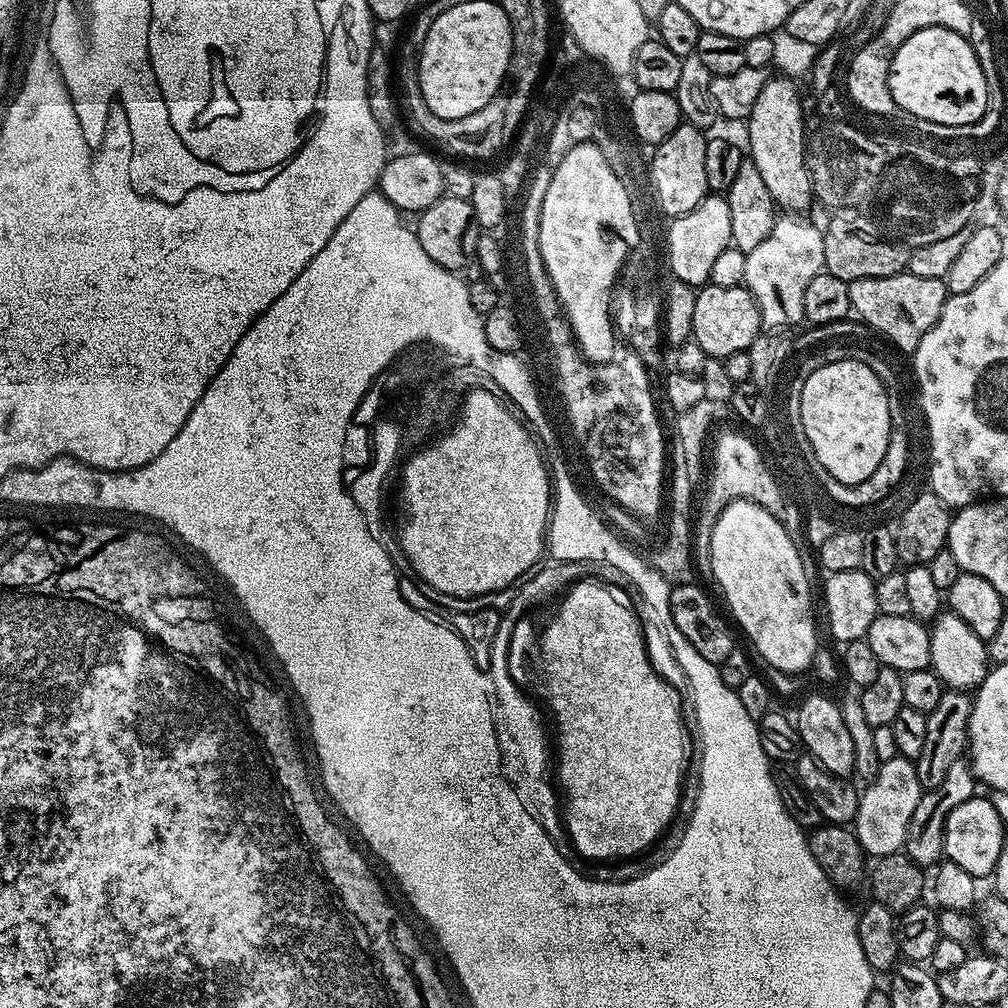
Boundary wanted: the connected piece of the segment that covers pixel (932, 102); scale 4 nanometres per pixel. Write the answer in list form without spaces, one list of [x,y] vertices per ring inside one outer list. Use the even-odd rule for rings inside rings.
[[[938,26],[906,38],[888,68],[888,89],[897,109],[944,126],[978,122],[986,114],[987,84],[973,45],[969,37]]]

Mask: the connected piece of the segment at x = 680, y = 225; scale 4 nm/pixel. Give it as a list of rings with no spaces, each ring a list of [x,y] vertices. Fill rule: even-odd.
[[[709,194],[704,197],[694,210],[681,216],[671,217],[666,235],[669,246],[669,266],[671,275],[677,281],[703,286],[710,281],[710,269],[718,259],[722,250],[732,244],[732,226],[728,197],[724,194]]]

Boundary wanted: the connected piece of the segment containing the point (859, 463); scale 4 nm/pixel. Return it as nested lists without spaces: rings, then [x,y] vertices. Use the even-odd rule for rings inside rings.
[[[856,360],[830,362],[811,375],[801,398],[802,423],[819,461],[840,482],[865,482],[886,454],[894,429],[888,389],[874,370]]]

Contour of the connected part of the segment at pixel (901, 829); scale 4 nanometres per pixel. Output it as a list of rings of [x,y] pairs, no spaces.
[[[902,755],[885,760],[881,763],[876,777],[867,781],[865,788],[868,789],[860,792],[854,821],[854,833],[858,843],[872,858],[901,851],[906,830],[910,826],[910,818],[914,818],[914,806],[918,806],[922,795],[915,763]]]

